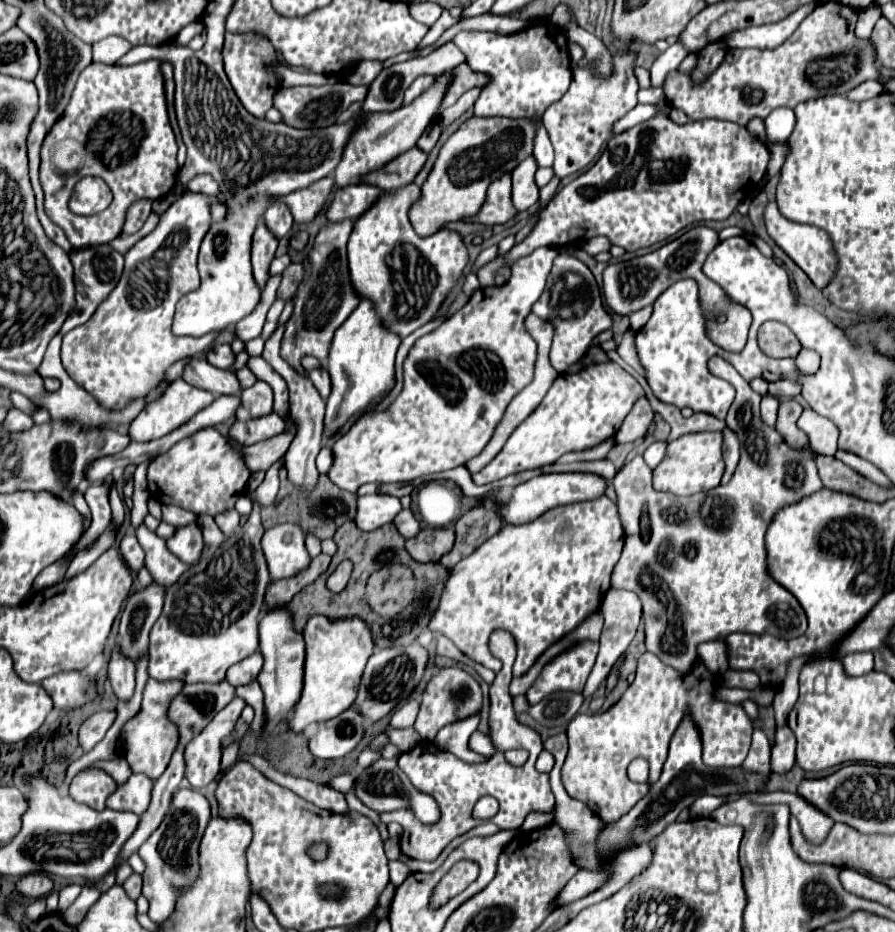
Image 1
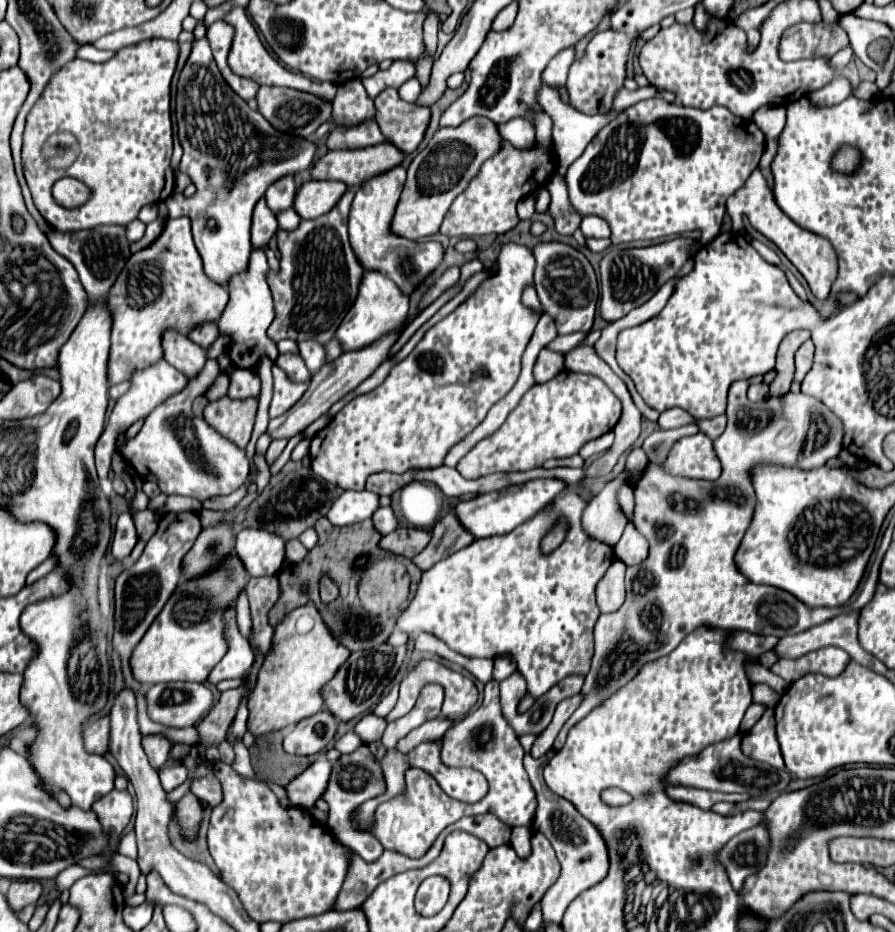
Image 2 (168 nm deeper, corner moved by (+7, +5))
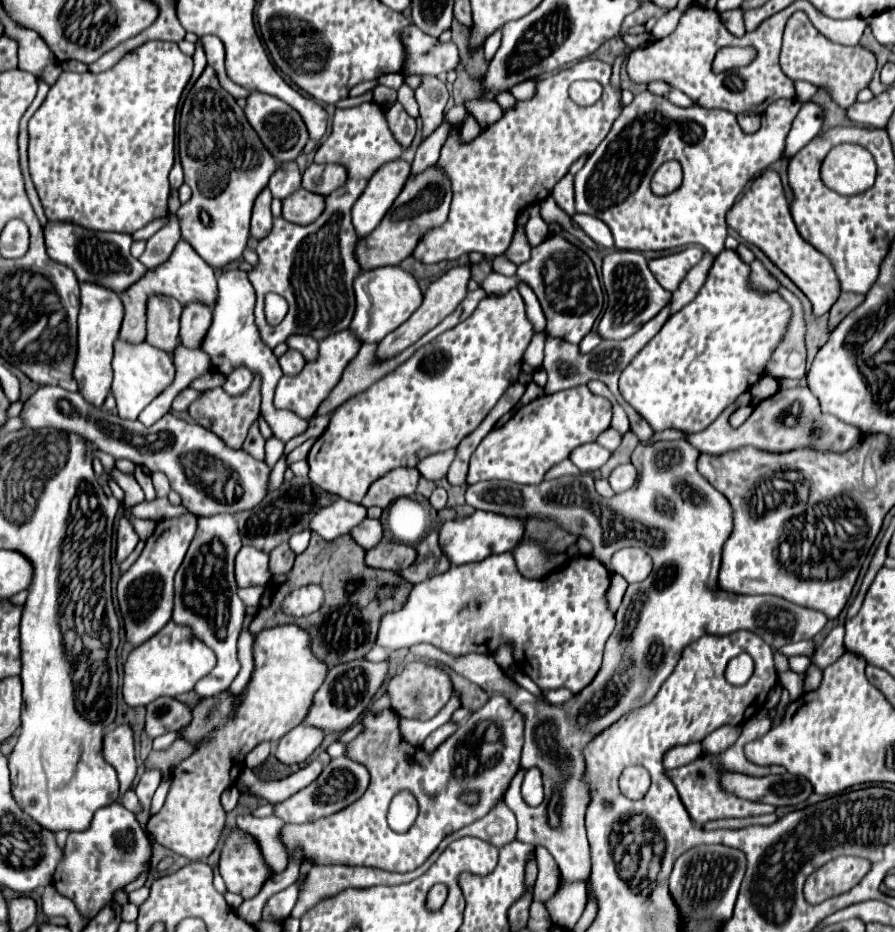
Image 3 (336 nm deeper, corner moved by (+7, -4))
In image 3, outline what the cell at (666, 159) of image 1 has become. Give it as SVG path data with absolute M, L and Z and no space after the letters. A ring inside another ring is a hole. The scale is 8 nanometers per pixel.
M646 90L646 92L640 92L638 96L634 96L632 104L624 106L622 114L620 114L620 116L616 118L616 122L612 124L612 128L610 128L606 140L600 142L600 146L594 150L594 154L586 160L584 168L574 176L576 212L580 212L580 214L590 214L590 216L600 218L600 220L610 228L618 250L640 250L640 252L644 252L644 250L668 250L668 248L682 248L682 246L688 246L688 244L698 244L698 246L702 246L704 250L708 250L712 256L716 256L716 254L724 248L724 240L726 240L726 230L728 230L726 220L724 220L724 218L726 218L726 212L732 208L732 204L736 202L736 198L742 194L744 186L746 186L750 180L754 180L760 172L764 172L770 164L774 164L774 162L782 156L786 134L790 132L792 122L794 122L794 118L796 118L798 110L800 110L800 102L798 102L798 100L778 100L776 104L770 104L770 106L766 108L766 112L762 114L762 126L760 126L760 130L754 132L754 134L746 134L746 132L738 126L736 116L732 116L730 112L724 112L724 110L704 110L704 108L700 108L700 106L678 108L678 106L670 104L664 96L654 96L654 94L650 94L648 90ZM668 160L680 162L683 172L682 184L680 184L672 194L658 196L658 194L654 194L654 192L650 190L650 182L652 182L654 172L660 168L660 164L664 164L664 162L668 162Z

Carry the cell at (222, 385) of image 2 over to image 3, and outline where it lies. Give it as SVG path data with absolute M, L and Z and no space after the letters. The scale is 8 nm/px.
M194 388L182 390L182 392L174 398L174 402L172 402L172 412L184 412L184 410L188 410L188 406L190 406L196 398L200 398L200 396L202 396L202 392L198 392L198 390L194 390Z

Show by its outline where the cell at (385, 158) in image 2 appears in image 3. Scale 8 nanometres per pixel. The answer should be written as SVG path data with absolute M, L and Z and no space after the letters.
M310 164L302 176L302 188L316 194L332 194L348 180L348 170L340 164Z

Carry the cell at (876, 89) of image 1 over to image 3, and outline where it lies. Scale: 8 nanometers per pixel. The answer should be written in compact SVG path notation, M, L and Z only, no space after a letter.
M812 100L802 102L794 126L786 138L782 158L792 158L800 148L804 148L822 130L822 124L824 124L824 108Z

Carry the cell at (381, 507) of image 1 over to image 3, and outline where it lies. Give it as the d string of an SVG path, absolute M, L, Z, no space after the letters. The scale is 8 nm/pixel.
M336 500L328 508L316 512L312 518L310 530L318 532L324 540L334 540L338 536L348 534L354 526L358 526L366 518L366 508L356 502Z

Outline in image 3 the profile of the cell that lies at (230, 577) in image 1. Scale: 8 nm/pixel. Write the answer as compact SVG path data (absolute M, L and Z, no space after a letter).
M170 620L152 640L136 646L124 664L122 696L128 706L146 706L160 696L178 696L190 692L198 680L216 666L214 652L186 624Z

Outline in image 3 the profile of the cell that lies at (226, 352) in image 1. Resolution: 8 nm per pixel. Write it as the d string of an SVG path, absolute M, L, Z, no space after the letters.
M188 304L180 320L180 342L186 348L200 348L212 324L212 310L204 304Z

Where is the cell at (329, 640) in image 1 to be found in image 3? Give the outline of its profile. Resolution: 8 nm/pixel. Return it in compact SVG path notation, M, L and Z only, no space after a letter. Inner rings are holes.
M296 624L260 632L254 640L252 652L254 672L242 692L242 704L232 718L230 704L234 696L218 694L214 698L204 698L202 704L194 708L194 720L188 728L182 728L182 738L194 742L196 752L176 766L166 802L148 822L148 832L154 834L158 844L188 860L202 860L216 848L226 820L220 794L236 782L244 768L244 756L260 742L278 742L280 736L302 724L316 690L328 674L328 666L320 662L310 648L310 634ZM210 706L218 708L214 718L206 720Z

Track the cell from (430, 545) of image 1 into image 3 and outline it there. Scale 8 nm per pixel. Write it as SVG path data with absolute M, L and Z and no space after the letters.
M380 542L366 552L366 564L372 568L384 568L402 572L416 560L416 548L402 542Z

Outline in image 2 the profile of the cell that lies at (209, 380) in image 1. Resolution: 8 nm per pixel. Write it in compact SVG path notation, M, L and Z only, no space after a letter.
M164 331L162 339L164 359L182 371L186 377L194 377L206 363L206 353L202 347L196 347L188 337L178 331Z

